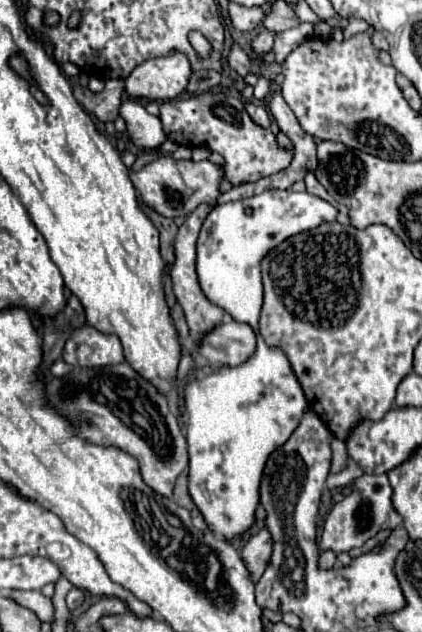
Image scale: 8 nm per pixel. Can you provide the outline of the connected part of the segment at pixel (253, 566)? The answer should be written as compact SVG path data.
M262 529L242 549L240 557L248 565L248 571L252 573L252 581L258 581L262 577L264 569L268 567L268 561L272 557L272 545L274 545L274 541L272 541L270 531Z

